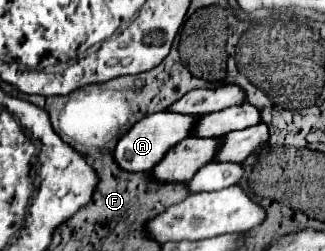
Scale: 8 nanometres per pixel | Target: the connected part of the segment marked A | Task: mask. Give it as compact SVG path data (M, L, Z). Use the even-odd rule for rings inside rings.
M173 112L151 114L151 116L143 118L143 120L139 120L137 124L133 124L119 138L119 142L117 142L115 150L113 150L113 158L115 158L115 162L119 164L121 170L147 172L163 158L163 154L167 154L169 148L173 148L177 142L181 142L183 138L189 136L195 120L197 120L197 116L189 116L189 114L173 114Z

